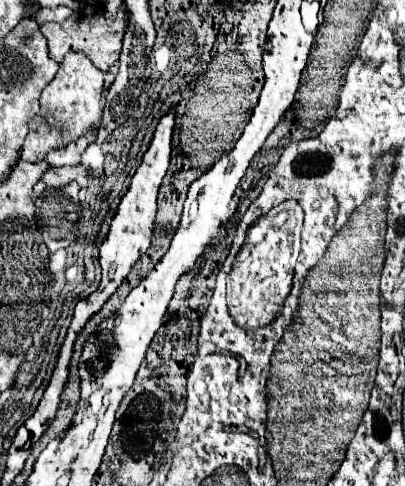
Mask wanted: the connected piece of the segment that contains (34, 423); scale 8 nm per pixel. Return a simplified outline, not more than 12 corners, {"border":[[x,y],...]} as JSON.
{"border":[[27,419],[31,443],[35,443],[44,433],[43,424],[48,419]]}

